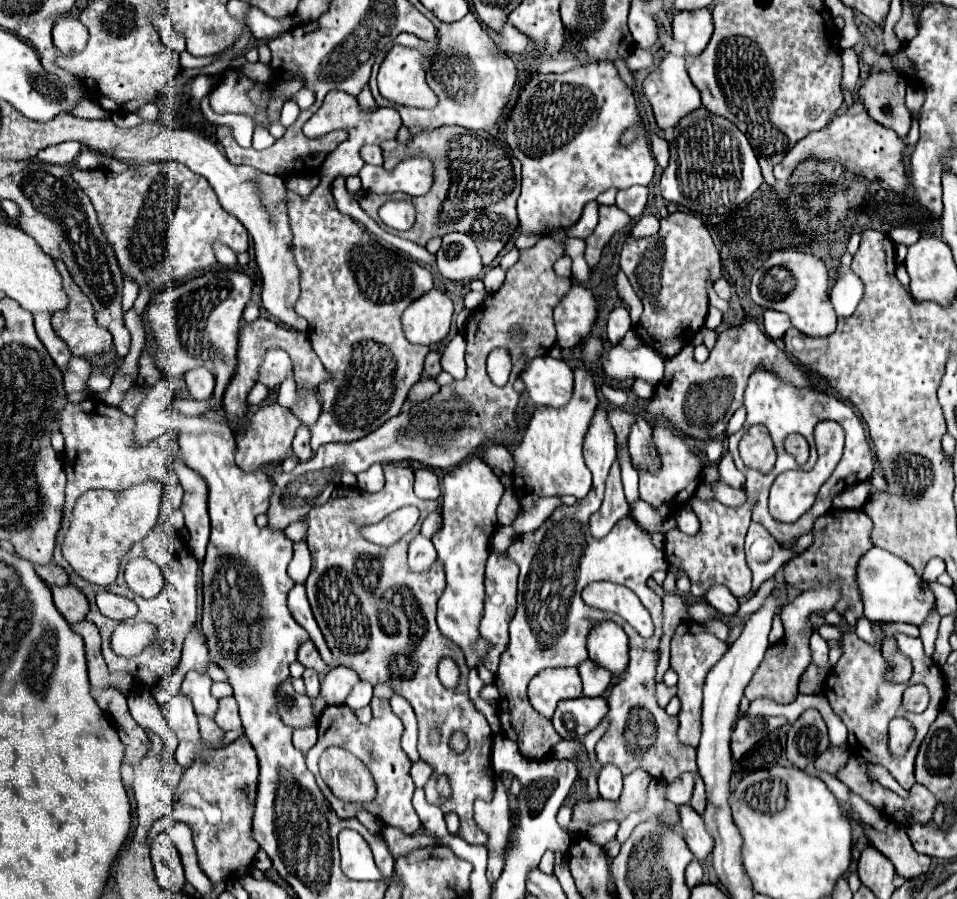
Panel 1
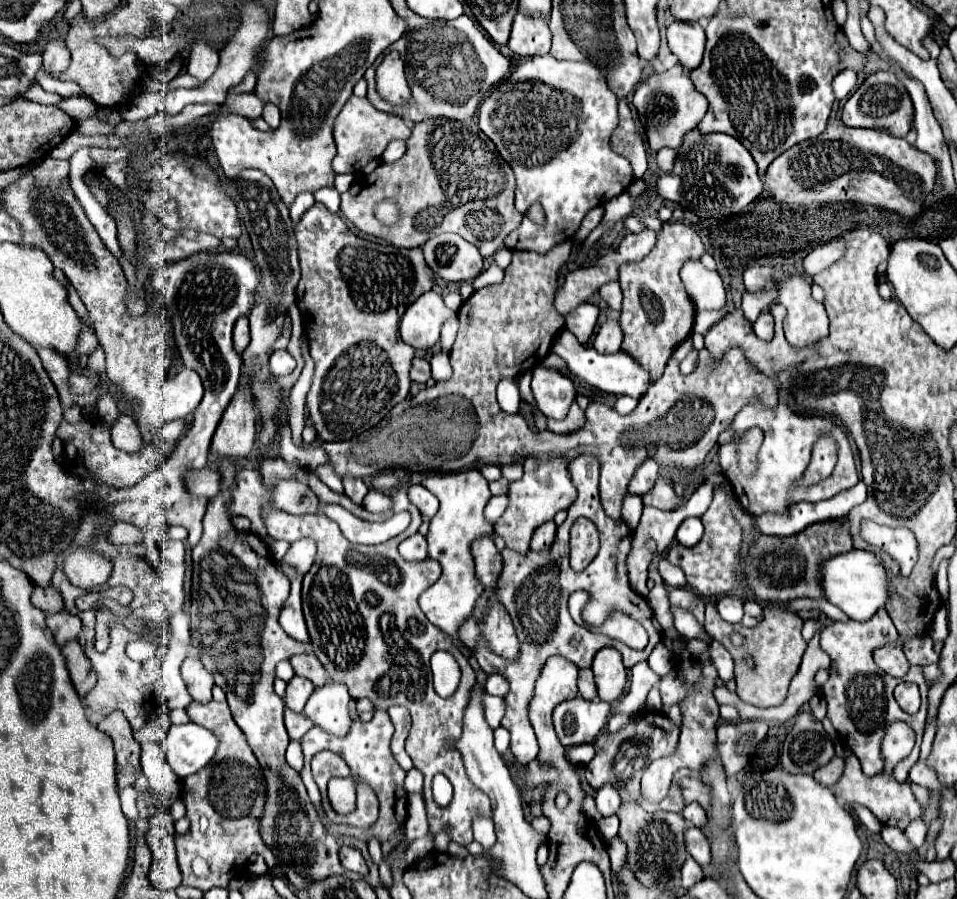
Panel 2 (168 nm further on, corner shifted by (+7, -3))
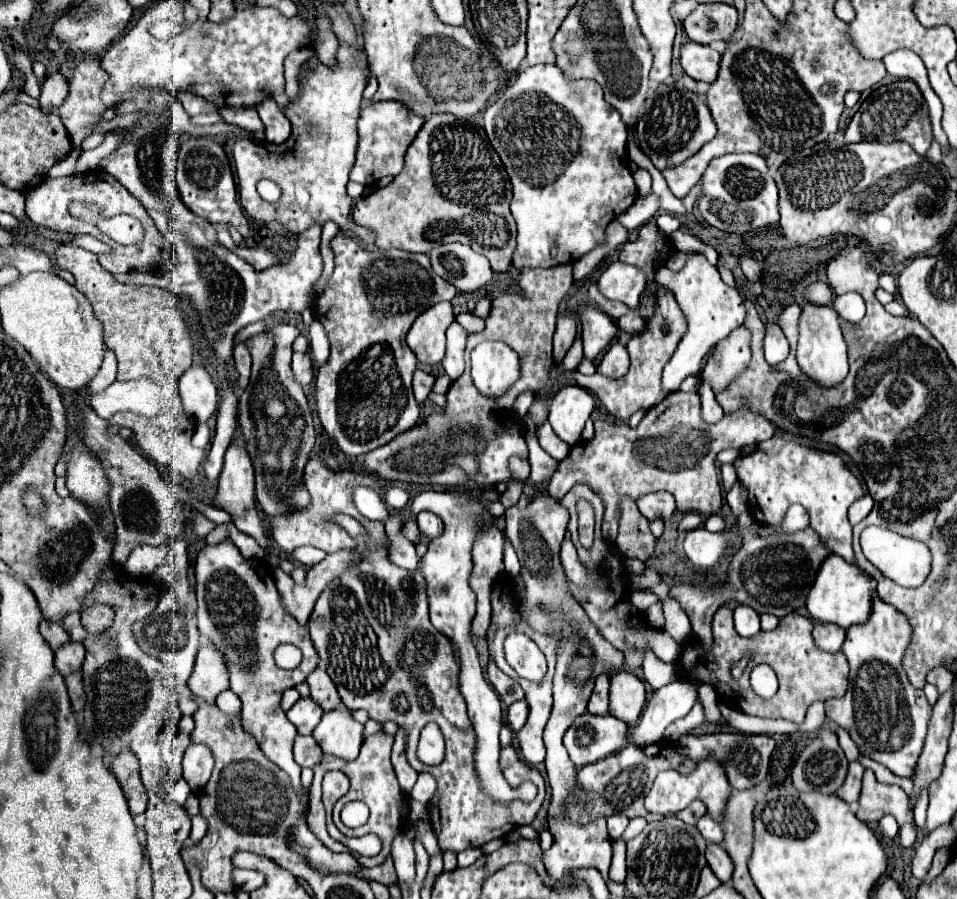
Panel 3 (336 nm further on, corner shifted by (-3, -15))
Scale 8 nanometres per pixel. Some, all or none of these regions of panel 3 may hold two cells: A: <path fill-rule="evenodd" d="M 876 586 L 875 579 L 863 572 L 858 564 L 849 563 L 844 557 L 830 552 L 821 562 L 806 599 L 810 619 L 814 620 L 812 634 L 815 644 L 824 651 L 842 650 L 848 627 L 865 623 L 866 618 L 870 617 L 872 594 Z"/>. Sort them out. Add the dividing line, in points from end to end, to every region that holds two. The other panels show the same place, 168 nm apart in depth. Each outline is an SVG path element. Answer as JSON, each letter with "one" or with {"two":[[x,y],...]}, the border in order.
{"A":{"two":[[814,622],[832,622],[846,629]]}}

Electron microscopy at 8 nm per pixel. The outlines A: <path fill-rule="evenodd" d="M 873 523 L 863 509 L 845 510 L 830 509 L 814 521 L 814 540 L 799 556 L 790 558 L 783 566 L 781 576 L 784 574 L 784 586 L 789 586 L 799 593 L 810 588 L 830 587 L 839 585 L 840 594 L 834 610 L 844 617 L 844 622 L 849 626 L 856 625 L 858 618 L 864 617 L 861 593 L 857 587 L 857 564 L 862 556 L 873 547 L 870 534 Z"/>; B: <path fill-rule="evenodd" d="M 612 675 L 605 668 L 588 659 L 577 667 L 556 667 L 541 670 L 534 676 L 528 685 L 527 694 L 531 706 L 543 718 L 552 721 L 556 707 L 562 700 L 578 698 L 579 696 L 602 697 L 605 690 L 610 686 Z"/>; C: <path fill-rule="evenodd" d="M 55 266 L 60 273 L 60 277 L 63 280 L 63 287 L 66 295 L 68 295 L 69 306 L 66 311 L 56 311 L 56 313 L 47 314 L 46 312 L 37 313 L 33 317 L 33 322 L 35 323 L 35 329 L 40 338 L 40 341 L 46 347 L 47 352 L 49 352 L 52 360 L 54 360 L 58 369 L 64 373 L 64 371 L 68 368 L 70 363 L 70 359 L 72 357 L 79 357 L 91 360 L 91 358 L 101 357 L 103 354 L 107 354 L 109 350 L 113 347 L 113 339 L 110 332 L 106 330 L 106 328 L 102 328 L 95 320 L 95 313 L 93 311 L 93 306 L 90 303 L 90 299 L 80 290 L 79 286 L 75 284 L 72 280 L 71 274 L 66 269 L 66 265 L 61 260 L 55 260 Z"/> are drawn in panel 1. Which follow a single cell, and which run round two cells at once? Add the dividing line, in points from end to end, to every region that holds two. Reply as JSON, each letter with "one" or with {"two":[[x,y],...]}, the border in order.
{"A":"one","B":{"two":[[577,666],[580,680],[583,694]]},"C":{"two":[[51,315],[51,328],[69,347],[73,356]]}}

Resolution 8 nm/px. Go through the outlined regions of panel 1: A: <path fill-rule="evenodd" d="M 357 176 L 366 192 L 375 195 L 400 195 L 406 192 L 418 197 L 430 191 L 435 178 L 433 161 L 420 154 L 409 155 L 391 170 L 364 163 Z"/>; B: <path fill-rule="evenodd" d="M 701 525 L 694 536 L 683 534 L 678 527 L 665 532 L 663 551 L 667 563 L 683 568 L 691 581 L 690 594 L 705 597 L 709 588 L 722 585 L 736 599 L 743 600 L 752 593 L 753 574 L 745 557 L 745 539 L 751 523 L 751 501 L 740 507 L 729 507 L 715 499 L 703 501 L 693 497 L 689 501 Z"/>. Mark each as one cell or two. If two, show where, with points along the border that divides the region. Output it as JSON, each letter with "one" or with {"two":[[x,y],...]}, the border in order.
{"A":"one","B":"one"}

